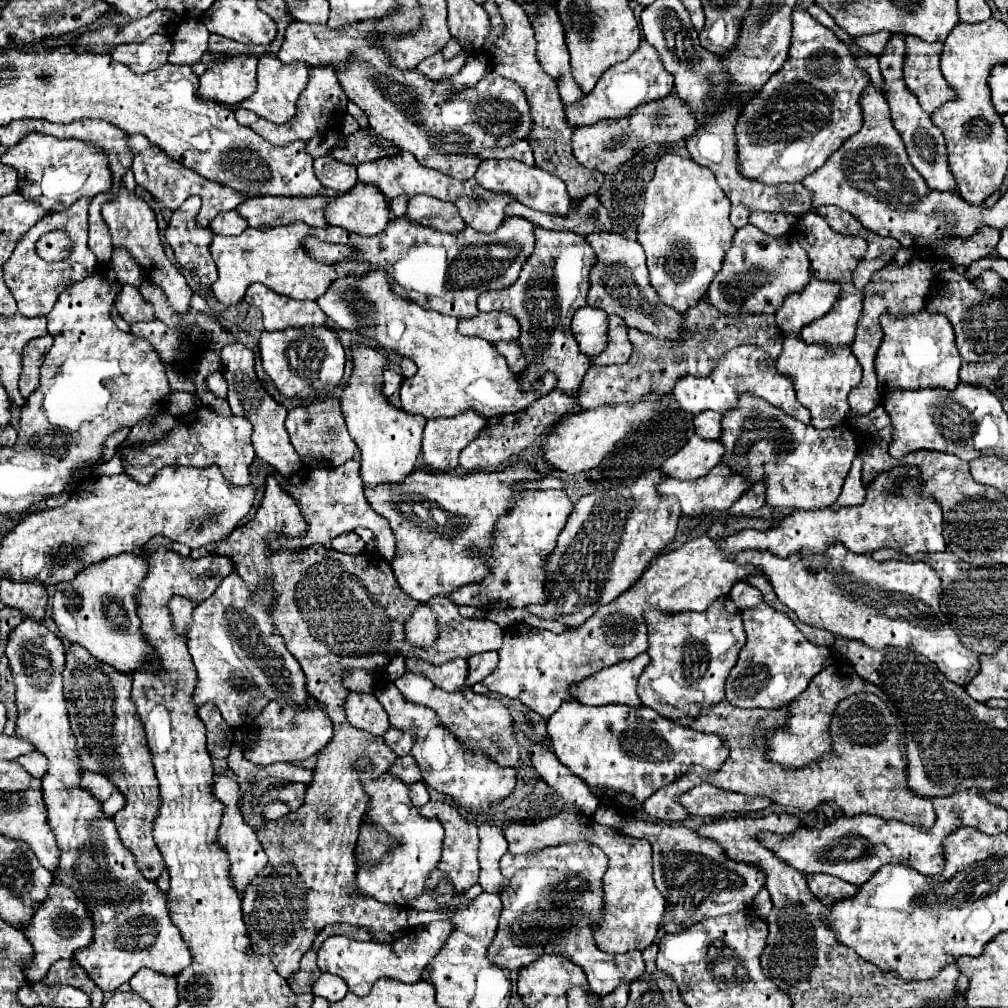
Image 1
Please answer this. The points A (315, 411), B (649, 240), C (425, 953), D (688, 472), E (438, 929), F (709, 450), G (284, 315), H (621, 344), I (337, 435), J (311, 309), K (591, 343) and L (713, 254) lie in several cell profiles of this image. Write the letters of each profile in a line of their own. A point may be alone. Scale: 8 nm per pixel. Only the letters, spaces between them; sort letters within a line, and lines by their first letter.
A I
B L
C E
D F
G J
H
K

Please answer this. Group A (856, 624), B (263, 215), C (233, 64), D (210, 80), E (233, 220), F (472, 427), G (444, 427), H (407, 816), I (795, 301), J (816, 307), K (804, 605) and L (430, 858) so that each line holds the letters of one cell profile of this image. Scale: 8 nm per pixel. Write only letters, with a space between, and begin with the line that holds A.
A K
B
C D
E
F G
H L
I J

